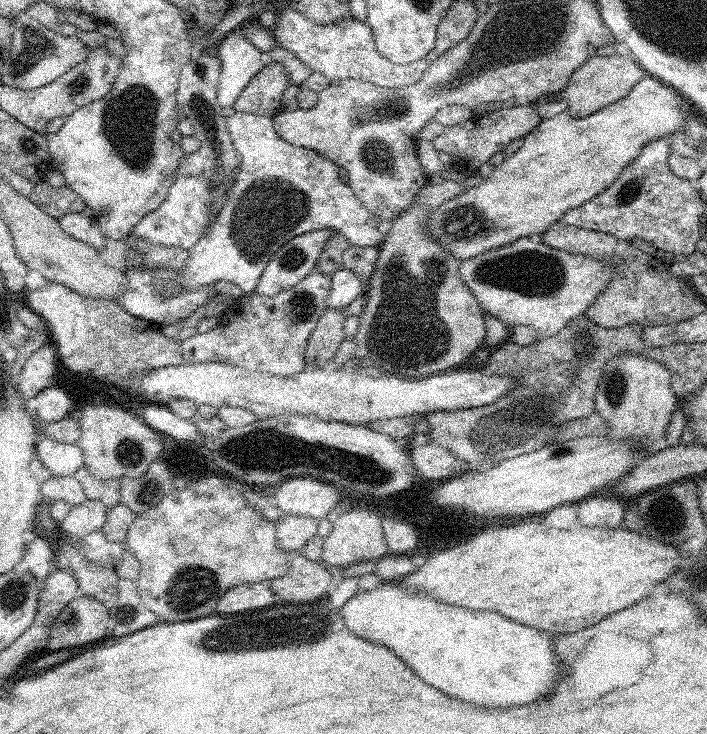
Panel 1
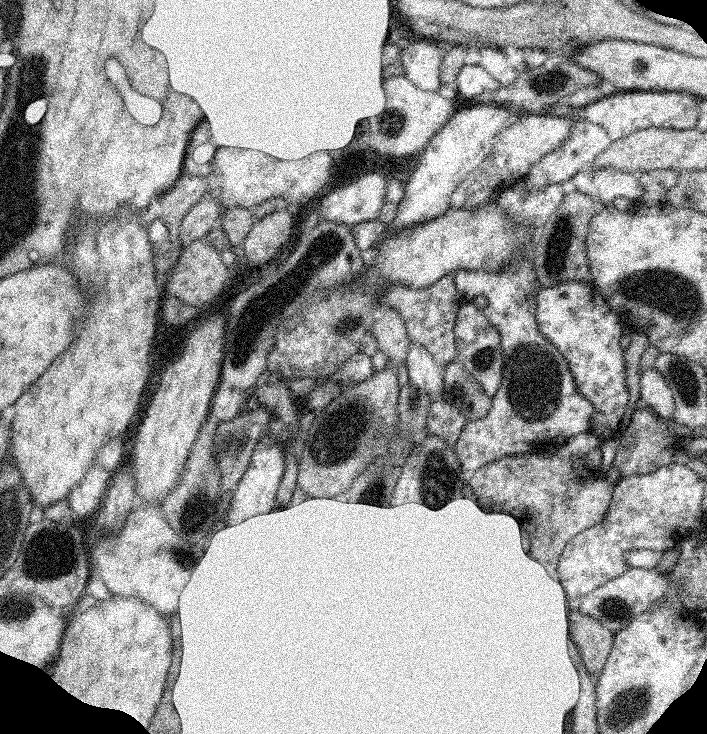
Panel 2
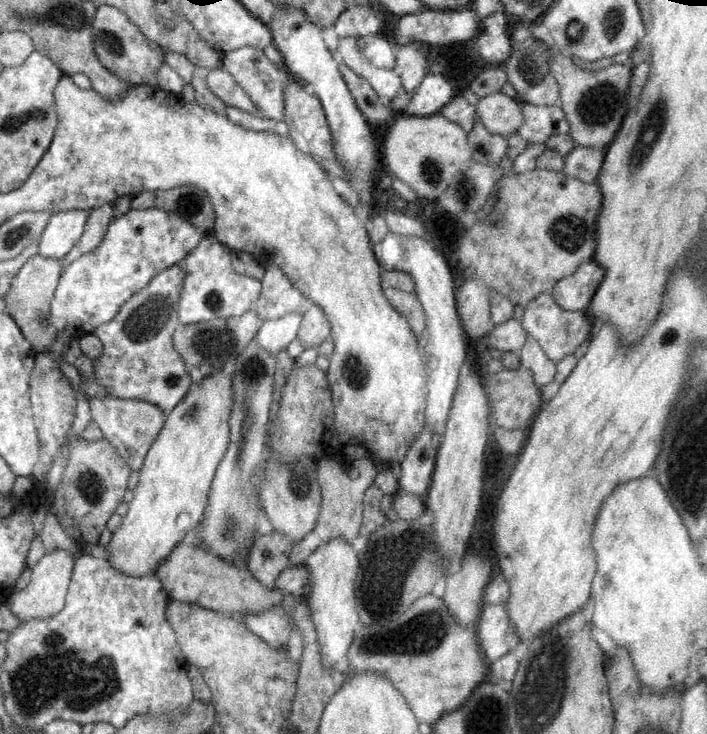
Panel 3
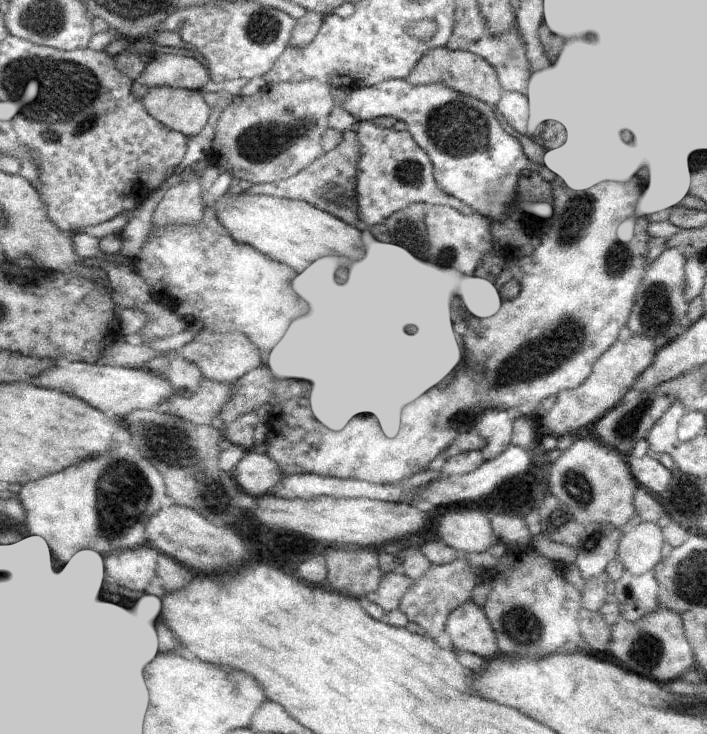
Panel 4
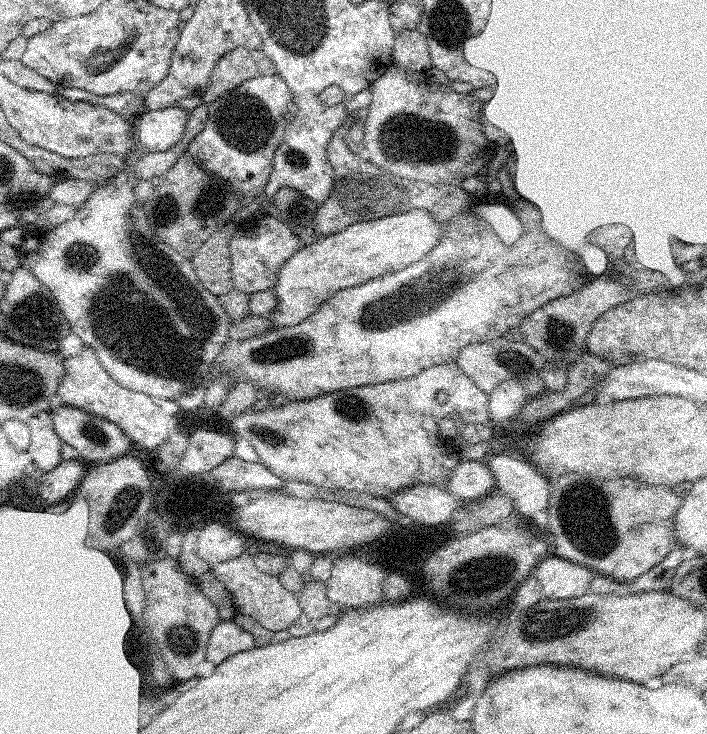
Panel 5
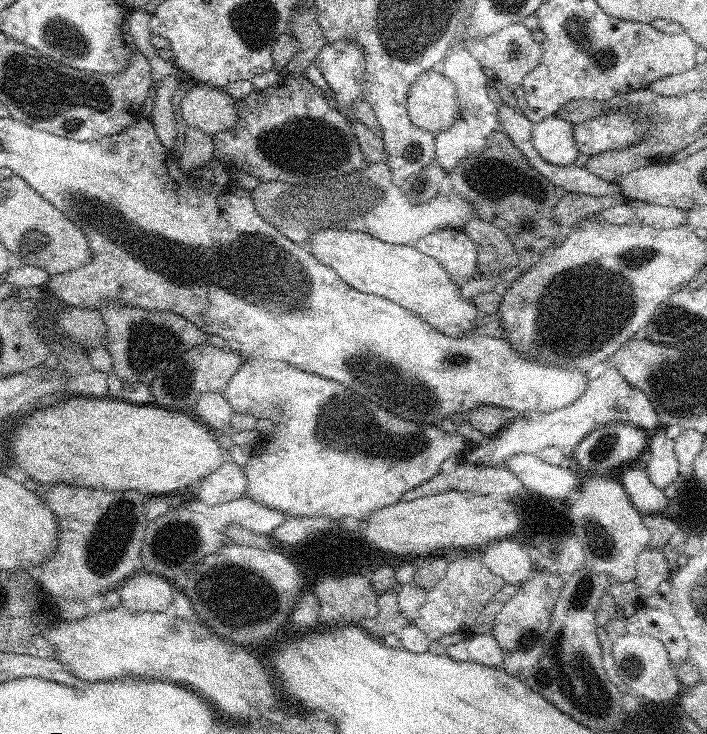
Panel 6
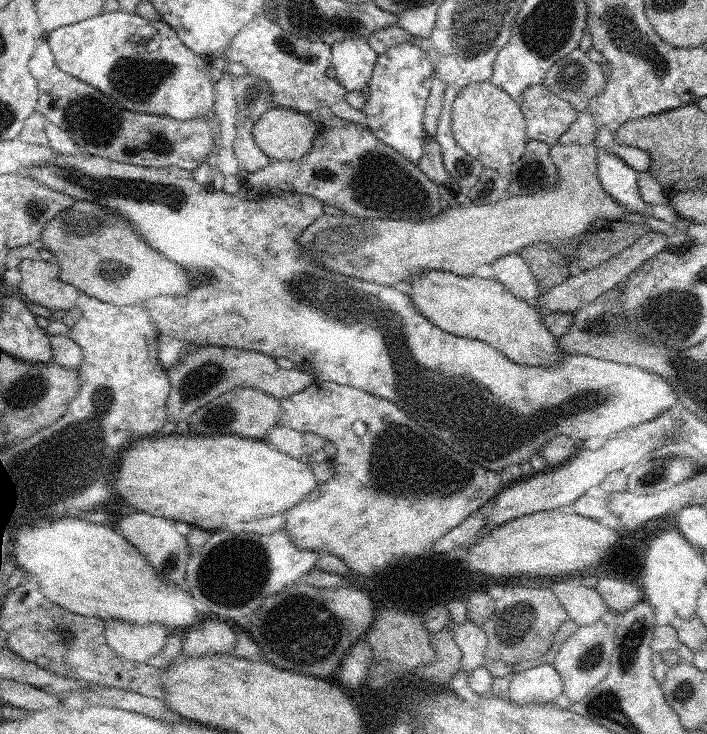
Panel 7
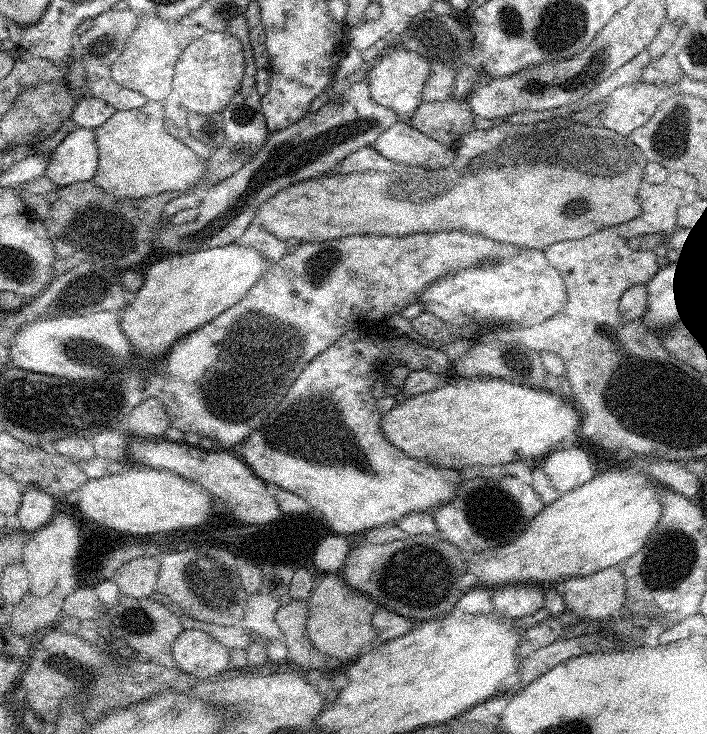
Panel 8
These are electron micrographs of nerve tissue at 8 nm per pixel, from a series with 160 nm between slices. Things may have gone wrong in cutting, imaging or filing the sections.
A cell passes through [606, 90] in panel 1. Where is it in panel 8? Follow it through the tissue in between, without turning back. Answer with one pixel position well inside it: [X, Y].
[397, 81]

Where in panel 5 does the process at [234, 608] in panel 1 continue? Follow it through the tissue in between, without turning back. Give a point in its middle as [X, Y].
[228, 638]

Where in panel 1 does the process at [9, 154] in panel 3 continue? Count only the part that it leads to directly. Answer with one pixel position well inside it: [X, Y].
[86, 83]

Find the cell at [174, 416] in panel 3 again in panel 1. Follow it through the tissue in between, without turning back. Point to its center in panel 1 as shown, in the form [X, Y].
[566, 162]

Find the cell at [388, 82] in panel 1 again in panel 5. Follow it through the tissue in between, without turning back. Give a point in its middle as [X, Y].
[317, 39]

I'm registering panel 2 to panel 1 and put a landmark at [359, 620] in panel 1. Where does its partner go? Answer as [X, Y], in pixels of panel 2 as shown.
[134, 241]

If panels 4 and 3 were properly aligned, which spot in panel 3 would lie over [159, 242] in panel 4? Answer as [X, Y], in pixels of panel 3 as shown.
[189, 582]

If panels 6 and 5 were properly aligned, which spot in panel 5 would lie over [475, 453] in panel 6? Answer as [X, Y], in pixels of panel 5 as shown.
[231, 453]

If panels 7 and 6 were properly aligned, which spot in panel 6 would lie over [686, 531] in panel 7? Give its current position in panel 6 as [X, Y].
[629, 510]

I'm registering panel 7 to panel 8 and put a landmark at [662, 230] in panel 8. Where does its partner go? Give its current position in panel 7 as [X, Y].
[50, 302]

